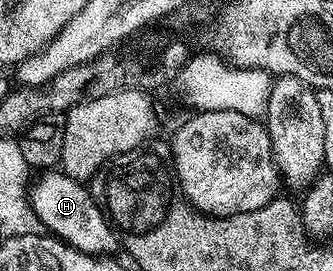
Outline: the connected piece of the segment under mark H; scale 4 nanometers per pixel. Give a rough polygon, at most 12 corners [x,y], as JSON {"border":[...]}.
{"border":[[47,171],[30,192],[44,230],[78,253],[121,242],[82,181]]}

